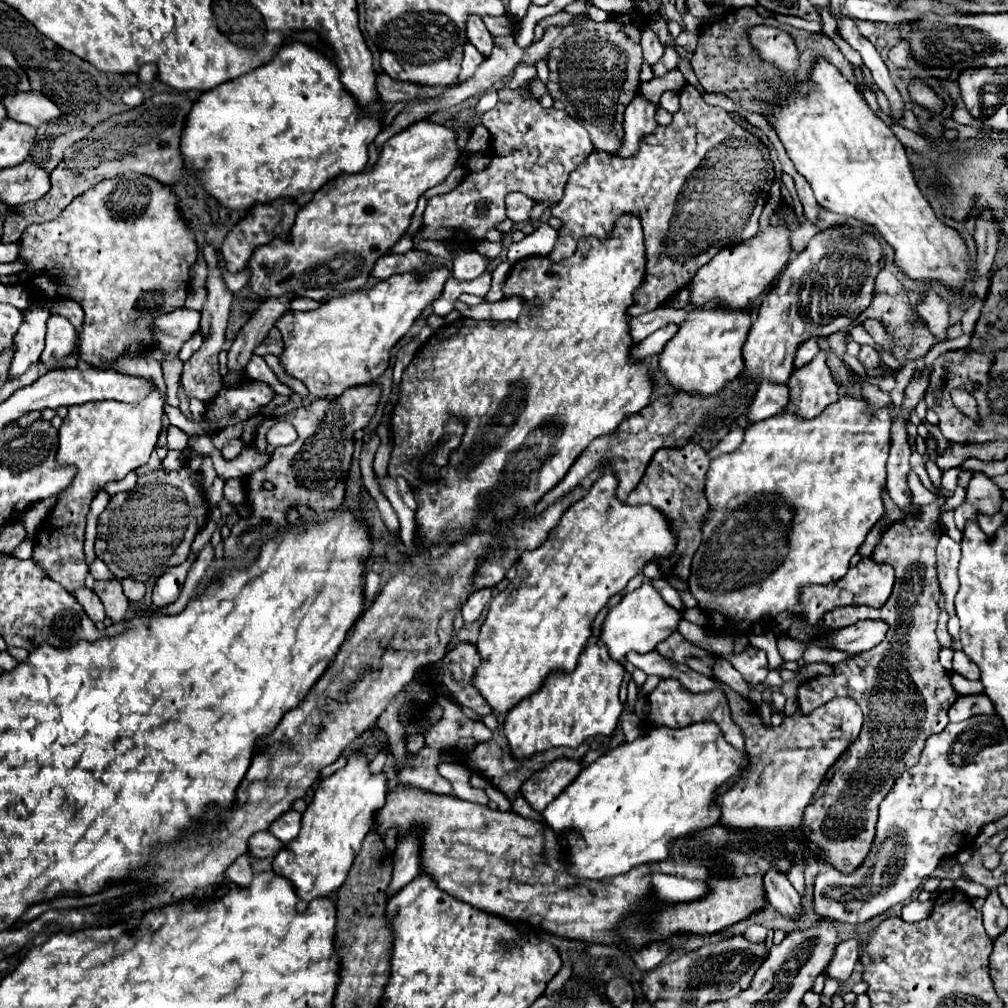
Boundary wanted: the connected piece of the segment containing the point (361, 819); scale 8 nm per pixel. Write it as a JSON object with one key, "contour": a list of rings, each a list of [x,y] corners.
{"contour":[[[360,751],[350,753],[348,763],[342,769],[318,783],[312,803],[302,813],[298,837],[286,843],[272,861],[274,873],[292,881],[300,897],[298,911],[304,911],[314,897],[332,895],[344,883],[352,861],[360,851],[362,839],[374,827],[376,811],[386,803],[386,783],[386,773],[372,773],[370,759]]]}

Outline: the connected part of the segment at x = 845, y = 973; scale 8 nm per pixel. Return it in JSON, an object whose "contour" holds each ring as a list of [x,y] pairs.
{"contour":[[[848,939],[834,949],[832,961],[828,963],[824,975],[826,979],[836,979],[838,983],[846,983],[854,971],[856,961],[860,959],[860,949],[856,939]]]}

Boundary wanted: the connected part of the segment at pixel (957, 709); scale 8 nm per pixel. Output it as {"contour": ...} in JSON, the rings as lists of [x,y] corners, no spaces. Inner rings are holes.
{"contour":[[[984,693],[966,695],[966,697],[960,697],[952,705],[952,709],[950,709],[950,721],[964,721],[964,719],[976,717],[980,713],[994,713],[992,701]]]}

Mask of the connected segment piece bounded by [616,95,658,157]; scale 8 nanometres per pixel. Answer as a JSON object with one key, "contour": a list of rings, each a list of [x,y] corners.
{"contour":[[[636,95],[624,113],[624,141],[616,151],[618,157],[632,157],[632,153],[636,153],[640,141],[658,127],[654,115],[656,105],[644,101],[642,95]]]}

